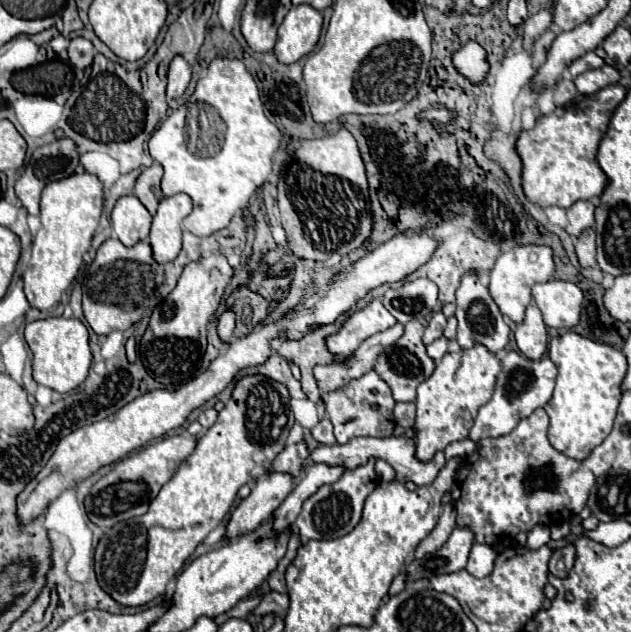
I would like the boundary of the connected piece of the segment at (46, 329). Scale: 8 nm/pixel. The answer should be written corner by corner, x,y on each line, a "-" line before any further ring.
76,318
34,320
26,326
24,338
32,350
32,376
38,384
48,386
56,392
70,392
88,376
92,352
88,346
88,330
80,320

